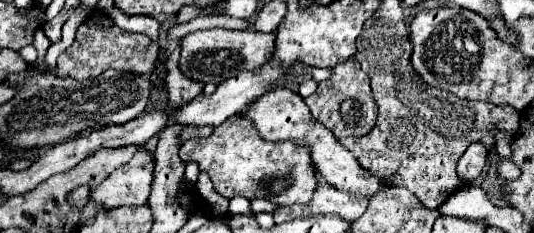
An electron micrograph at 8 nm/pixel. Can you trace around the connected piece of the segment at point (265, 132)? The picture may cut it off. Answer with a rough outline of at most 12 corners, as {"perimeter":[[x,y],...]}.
{"perimeter":[[290,89],[242,115],[264,139],[308,147],[318,173],[370,199],[386,187],[360,167]]}

